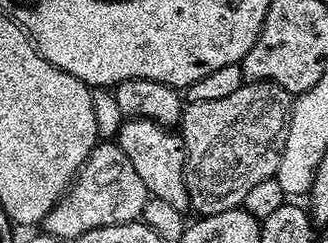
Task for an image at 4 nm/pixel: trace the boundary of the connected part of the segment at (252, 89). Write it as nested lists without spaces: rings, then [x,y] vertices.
[[[243,82],[236,93],[216,101],[187,102],[182,109],[180,134],[186,146],[186,188],[190,198],[189,210],[199,216],[215,215],[241,207],[245,195],[259,181],[273,179],[278,174],[286,133],[290,129],[292,96],[279,83]]]

